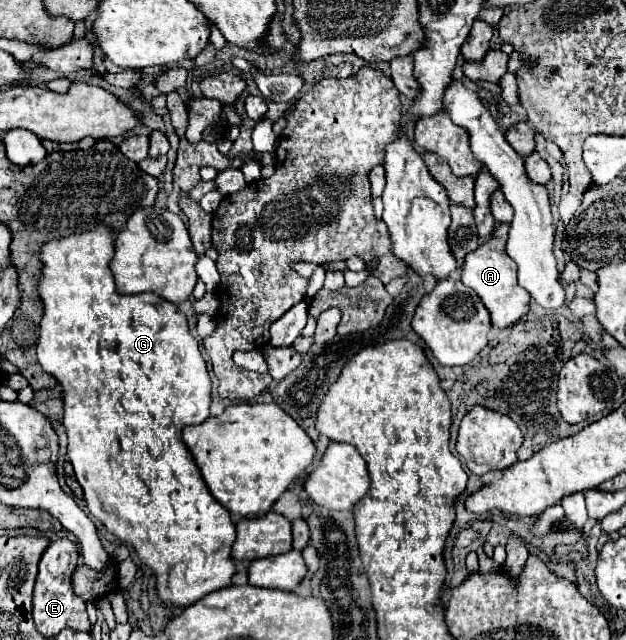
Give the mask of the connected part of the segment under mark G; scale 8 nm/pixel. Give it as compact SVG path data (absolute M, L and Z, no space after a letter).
M95 227L85 233L77 233L73 237L63 237L57 241L49 241L41 247L39 259L43 263L41 269L41 279L39 279L39 297L43 301L43 317L39 323L39 343L37 343L37 359L39 365L43 367L45 373L53 375L57 383L63 387L63 403L65 403L65 417L63 425L69 437L69 447L67 455L69 461L75 469L75 477L79 485L83 487L83 497L87 503L87 509L91 511L93 517L97 517L109 533L113 533L117 539L127 541L135 547L139 553L141 561L149 565L155 575L157 575L157 593L165 603L171 605L191 605L203 595L223 589L231 585L231 577L235 573L235 565L231 559L231 545L235 541L235 525L231 521L229 511L219 505L213 495L209 493L191 453L187 451L183 439L181 439L181 429L187 425L203 423L209 417L209 403L211 403L211 381L207 373L205 359L201 355L197 339L189 333L189 323L187 317L171 303L165 301L163 297L155 293L145 293L137 297L125 297L115 291L115 279L109 269L109 261L113 259L115 253L115 237L117 233L111 231L111 227Z

